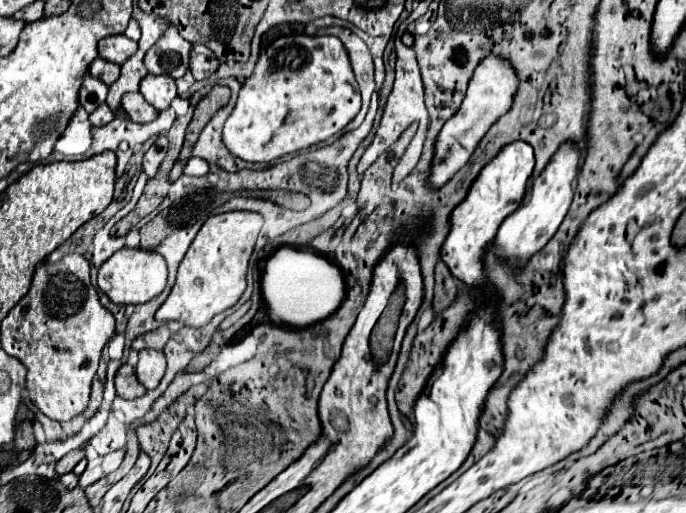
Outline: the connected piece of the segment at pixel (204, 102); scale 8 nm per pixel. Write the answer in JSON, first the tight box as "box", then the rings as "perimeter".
{"box":[175,85,229,165],"perimeter":[[[215,85],[195,107],[195,113],[193,113],[193,119],[187,127],[187,135],[185,135],[185,141],[183,141],[183,149],[181,149],[181,155],[179,159],[175,161],[175,165],[185,165],[191,149],[193,149],[193,143],[197,143],[199,139],[199,133],[203,131],[203,127],[209,123],[209,119],[221,109],[225,107],[229,101],[229,89],[227,87],[219,87]]]}

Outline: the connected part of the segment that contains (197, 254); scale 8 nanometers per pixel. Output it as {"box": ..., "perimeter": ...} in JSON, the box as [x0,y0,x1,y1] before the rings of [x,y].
{"box":[155,211,263,327],"perimeter":[[[231,211],[209,217],[193,239],[187,255],[183,257],[175,285],[167,301],[157,309],[155,319],[161,323],[181,321],[189,327],[203,327],[211,321],[213,315],[233,307],[247,287],[247,263],[261,225],[263,217],[253,211]]]}

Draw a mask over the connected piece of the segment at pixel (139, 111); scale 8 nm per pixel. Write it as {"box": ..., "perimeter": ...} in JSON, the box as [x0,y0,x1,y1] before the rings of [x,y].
{"box":[121,93,159,123],"perimeter":[[[125,93],[121,99],[121,105],[123,105],[125,113],[129,115],[129,119],[137,121],[137,123],[153,121],[159,115],[157,109],[153,105],[149,105],[139,93]]]}

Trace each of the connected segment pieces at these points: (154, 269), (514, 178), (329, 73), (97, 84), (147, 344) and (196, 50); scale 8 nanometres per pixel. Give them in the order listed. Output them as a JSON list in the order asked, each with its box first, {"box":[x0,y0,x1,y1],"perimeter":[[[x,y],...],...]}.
[{"box":[97,249,167,305],"perimeter":[[[119,249],[115,251],[101,267],[97,273],[99,289],[107,293],[107,297],[115,305],[137,305],[137,303],[147,303],[153,299],[157,293],[165,289],[167,283],[167,265],[163,255],[157,255],[157,251],[147,251],[147,249]]]},{"box":[439,141,535,285],"perimeter":[[[513,141],[501,147],[501,151],[481,169],[481,173],[469,187],[465,201],[459,203],[451,211],[453,215],[449,215],[449,233],[439,251],[441,261],[445,261],[453,277],[477,279],[477,285],[485,281],[483,267],[481,267],[481,255],[487,243],[495,239],[495,233],[501,221],[521,205],[525,197],[527,179],[533,173],[533,165],[535,165],[533,147],[525,141]]]},{"box":[223,35,361,161],"perimeter":[[[287,35],[273,41],[253,69],[253,75],[245,79],[237,105],[223,127],[225,147],[243,161],[273,161],[283,155],[307,149],[319,141],[329,139],[341,131],[361,109],[359,87],[349,63],[349,55],[337,37],[313,37],[313,35]]]},{"box":[79,75,107,113],"perimeter":[[[87,75],[83,79],[81,91],[79,91],[79,103],[83,105],[83,109],[87,113],[93,113],[99,105],[105,103],[105,97],[107,97],[107,85],[101,83],[99,79]]]},{"box":[131,325,171,351],"perimeter":[[[161,325],[155,331],[149,331],[149,333],[141,335],[141,337],[137,337],[131,347],[135,351],[141,351],[141,349],[163,349],[165,343],[167,343],[167,339],[169,339],[169,335],[171,335],[169,327]]]},{"box":[189,43,219,81],"perimeter":[[[193,43],[191,45],[191,63],[189,63],[189,69],[193,73],[193,77],[199,81],[199,79],[205,79],[209,75],[213,75],[219,67],[219,61],[215,59],[213,51],[209,51],[203,43]]]}]

